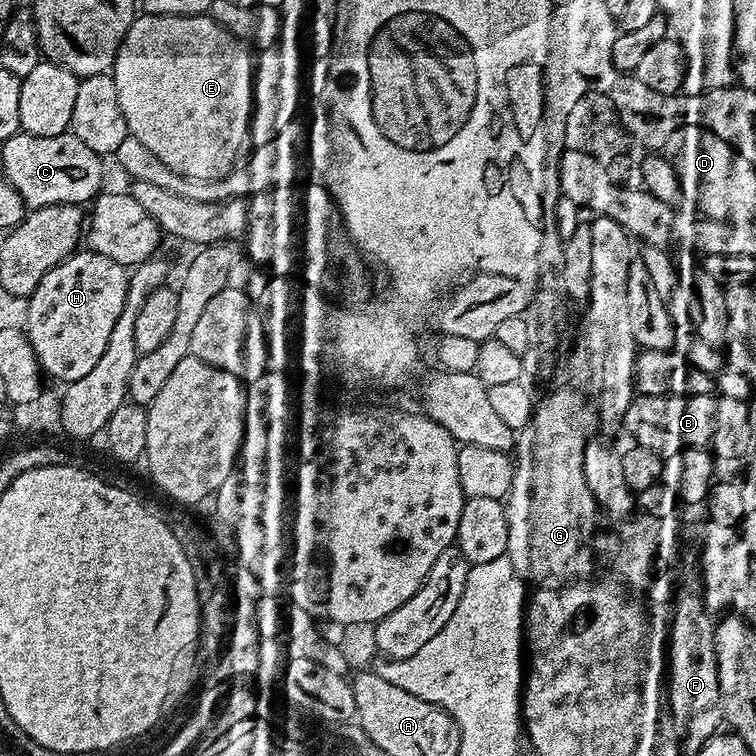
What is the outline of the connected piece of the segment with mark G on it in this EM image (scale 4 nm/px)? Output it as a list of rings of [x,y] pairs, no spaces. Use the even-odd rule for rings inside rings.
[[[597,215],[590,223],[591,239],[591,269],[590,269],[590,298],[583,309],[584,321],[580,324],[580,333],[576,336],[576,345],[572,348],[572,357],[568,360],[568,376],[576,384],[560,384],[553,392],[548,392],[544,397],[535,401],[532,409],[532,420],[525,428],[519,429],[514,440],[514,467],[512,469],[512,485],[506,497],[506,507],[508,509],[508,550],[506,555],[510,558],[510,566],[532,586],[544,586],[549,582],[575,582],[591,577],[592,572],[592,552],[588,549],[588,539],[592,536],[592,531],[596,528],[596,514],[598,507],[594,494],[590,494],[590,486],[586,486],[586,474],[582,470],[582,458],[588,445],[590,437],[593,435],[592,427],[596,424],[596,415],[600,415],[600,420],[604,424],[619,425],[624,418],[624,412],[634,399],[634,370],[636,369],[636,353],[638,351],[634,342],[634,334],[630,330],[630,318],[626,303],[626,274],[629,264],[634,259],[632,252],[633,237],[629,232],[618,224],[614,218]]]

